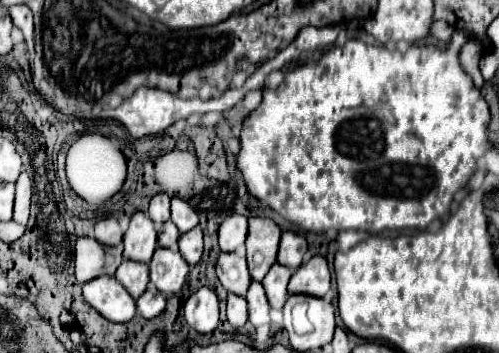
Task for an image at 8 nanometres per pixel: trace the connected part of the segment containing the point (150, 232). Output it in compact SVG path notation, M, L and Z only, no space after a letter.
M137 211L129 223L129 229L125 231L123 237L123 257L131 261L141 261L149 263L153 257L153 251L157 249L157 233L153 227L153 221Z

